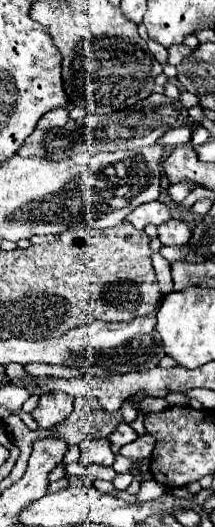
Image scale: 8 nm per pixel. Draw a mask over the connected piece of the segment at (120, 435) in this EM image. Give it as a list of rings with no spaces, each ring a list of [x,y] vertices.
[[[121,423],[111,435],[109,435],[109,443],[113,445],[113,453],[117,455],[119,453],[119,449],[123,447],[123,445],[127,445],[127,443],[131,443],[131,441],[135,441],[137,439],[137,433],[131,429],[131,425],[127,425],[127,423]]]

